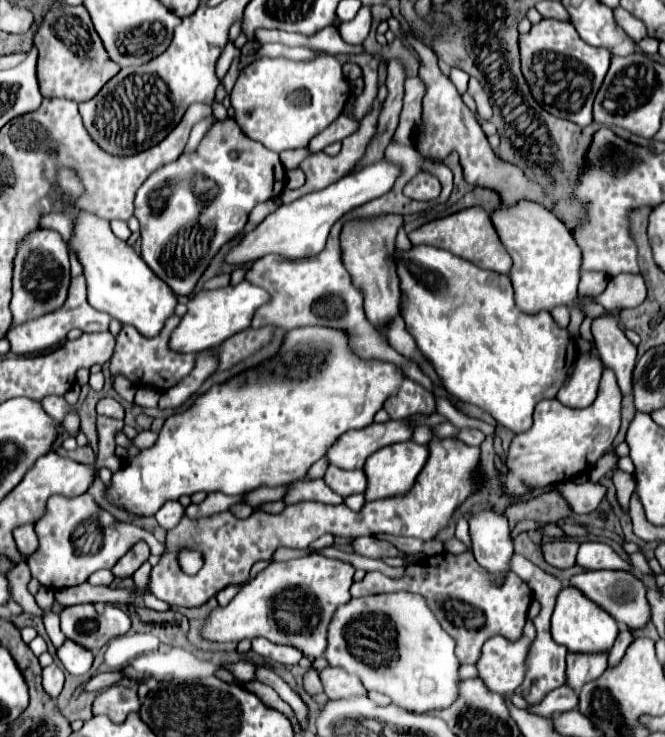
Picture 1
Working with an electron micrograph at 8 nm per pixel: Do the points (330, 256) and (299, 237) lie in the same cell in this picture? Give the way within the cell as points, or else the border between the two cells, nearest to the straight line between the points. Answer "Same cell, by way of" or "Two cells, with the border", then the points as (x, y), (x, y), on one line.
Two cells, with the border (253, 263), (269, 255), (278, 255), (288, 260), (316, 256), (317, 253), (320, 253), (326, 247), (332, 226), (341, 219)

